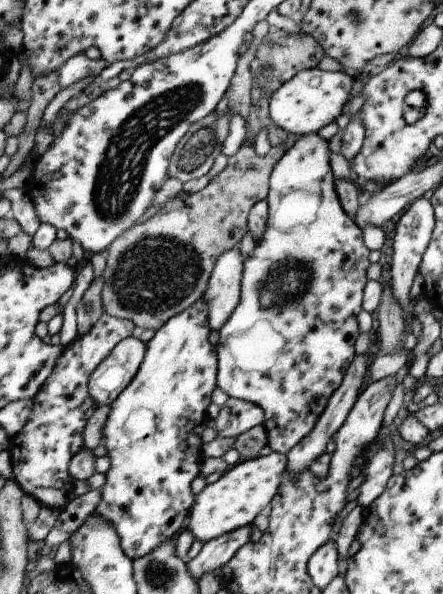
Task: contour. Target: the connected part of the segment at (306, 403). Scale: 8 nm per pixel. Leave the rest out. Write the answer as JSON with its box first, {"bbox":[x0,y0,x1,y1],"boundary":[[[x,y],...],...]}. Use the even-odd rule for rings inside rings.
{"bbox":[218,133,370,455],"boundary":[[[317,133],[300,136],[294,146],[276,164],[269,193],[269,220],[266,231],[257,240],[253,252],[245,261],[241,281],[241,304],[220,330],[218,384],[229,397],[255,403],[266,412],[264,424],[272,452],[288,455],[316,428],[329,399],[341,388],[356,358],[358,316],[363,310],[367,289],[370,250],[365,246],[363,230],[347,214],[336,191],[330,166],[328,140]],[[280,263],[285,267],[304,267],[311,276],[311,284],[303,300],[293,306],[264,310],[260,304],[260,288],[270,277],[270,268]]]}

